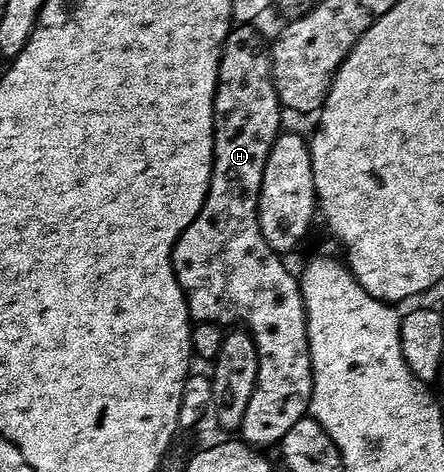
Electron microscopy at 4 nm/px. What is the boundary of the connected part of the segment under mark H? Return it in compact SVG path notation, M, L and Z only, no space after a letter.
M254 25L231 26L226 35L226 45L222 48L222 60L218 63L218 88L214 94L214 166L210 169L210 188L204 197L204 205L200 213L180 233L180 237L174 243L174 252L170 260L174 263L174 276L178 278L178 284L182 286L182 292L186 295L186 304L190 310L190 317L194 323L216 323L219 325L241 325L250 332L254 344L258 350L258 376L256 385L252 389L252 397L246 406L246 412L242 418L240 435L245 442L251 445L263 445L262 443L277 444L280 439L280 426L278 427L278 407L302 407L308 403L308 372L310 370L310 342L306 332L306 306L302 300L302 289L299 280L285 267L283 256L266 244L260 233L258 224L258 194L264 177L264 165L268 161L268 153L272 149L275 139L280 134L278 122L284 116L283 108L278 101L278 94L274 88L274 82L270 79L270 56L268 54L267 40L262 40L260 32Z

